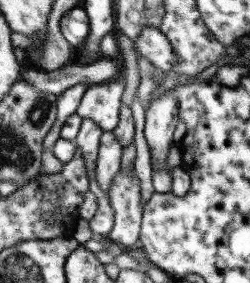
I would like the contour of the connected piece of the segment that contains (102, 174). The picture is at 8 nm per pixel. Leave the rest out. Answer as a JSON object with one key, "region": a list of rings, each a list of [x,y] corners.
{"region":[[[101,131],[95,163],[95,181],[105,193],[106,198],[110,196],[107,194],[110,180],[119,171],[120,153],[121,146],[114,134],[111,131]]]}

